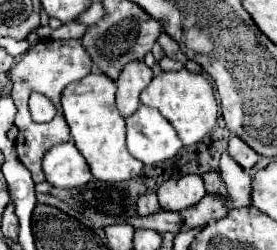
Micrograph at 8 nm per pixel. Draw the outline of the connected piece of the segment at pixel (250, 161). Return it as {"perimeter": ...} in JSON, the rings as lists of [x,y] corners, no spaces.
{"perimeter":[[[231,134],[229,138],[229,154],[243,166],[243,168],[253,168],[259,160],[259,154],[253,152],[243,140],[239,140],[235,134]]]}

